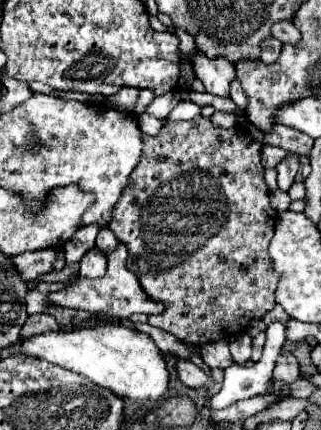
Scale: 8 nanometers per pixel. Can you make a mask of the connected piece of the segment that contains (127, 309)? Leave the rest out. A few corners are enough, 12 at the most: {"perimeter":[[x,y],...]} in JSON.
{"perimeter":[[127,248],[107,254],[107,275],[77,279],[51,303],[93,315],[127,319],[159,315],[135,273],[125,267]]}

